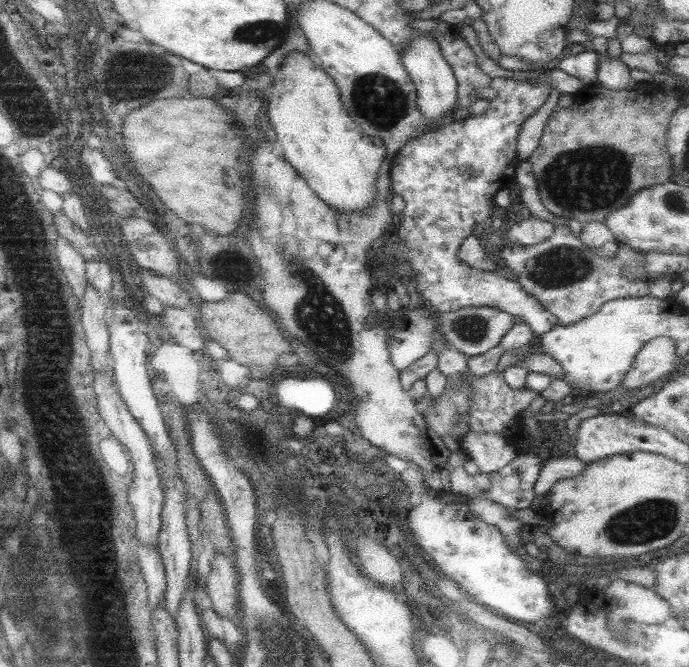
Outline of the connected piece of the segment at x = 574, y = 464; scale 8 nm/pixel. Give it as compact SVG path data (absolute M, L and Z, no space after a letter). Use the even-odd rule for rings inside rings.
M551 451L547 461L541 463L539 474L533 483L533 492L535 495L543 495L550 490L553 482L565 480L565 478L575 478L583 470L585 470L585 463L574 456L565 456L563 453L555 454Z

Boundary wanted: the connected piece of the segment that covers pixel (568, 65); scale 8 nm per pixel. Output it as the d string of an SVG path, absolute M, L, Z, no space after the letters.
M591 49L575 55L565 52L558 61L555 61L555 68L569 76L578 78L581 86L588 86L591 85L591 82L596 81L598 57L599 55Z

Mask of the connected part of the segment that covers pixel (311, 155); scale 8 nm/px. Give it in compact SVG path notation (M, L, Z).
M290 49L277 74L271 75L273 94L267 118L281 146L282 160L295 170L321 202L339 212L363 212L375 202L375 180L385 146L371 143L345 113L335 82L314 64L309 54Z

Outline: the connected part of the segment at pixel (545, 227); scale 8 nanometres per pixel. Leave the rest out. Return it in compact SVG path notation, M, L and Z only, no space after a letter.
M535 217L519 219L511 226L506 238L511 245L531 246L545 241L554 230L555 223L539 220Z

